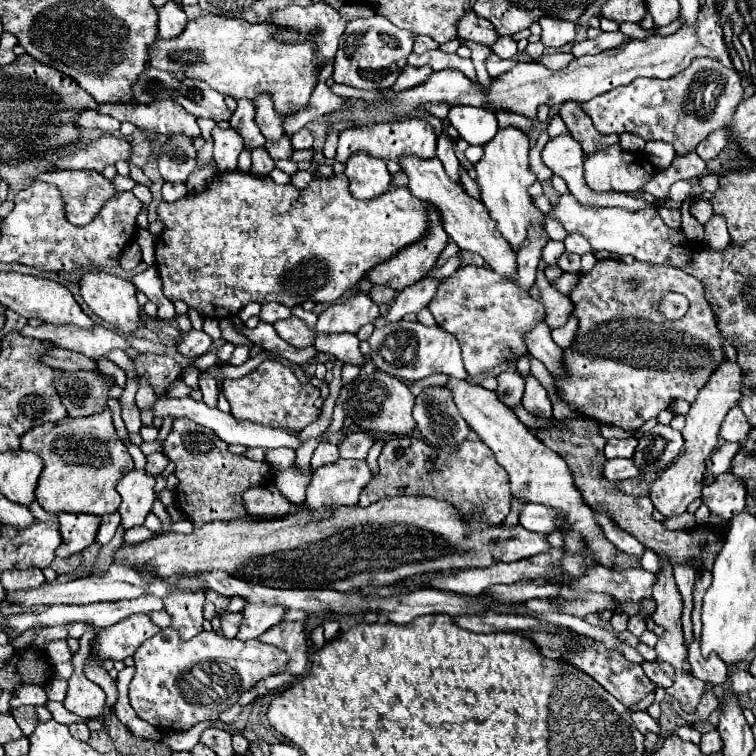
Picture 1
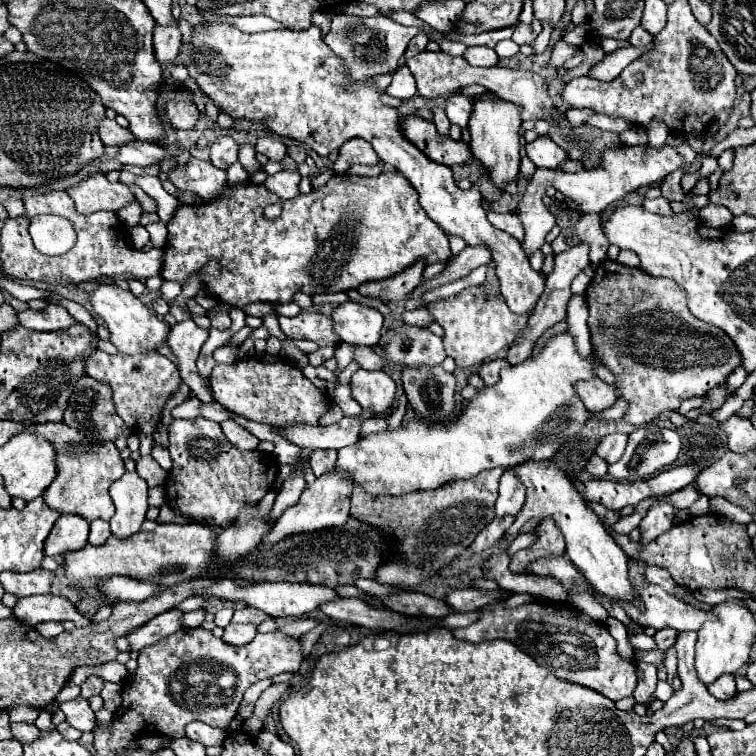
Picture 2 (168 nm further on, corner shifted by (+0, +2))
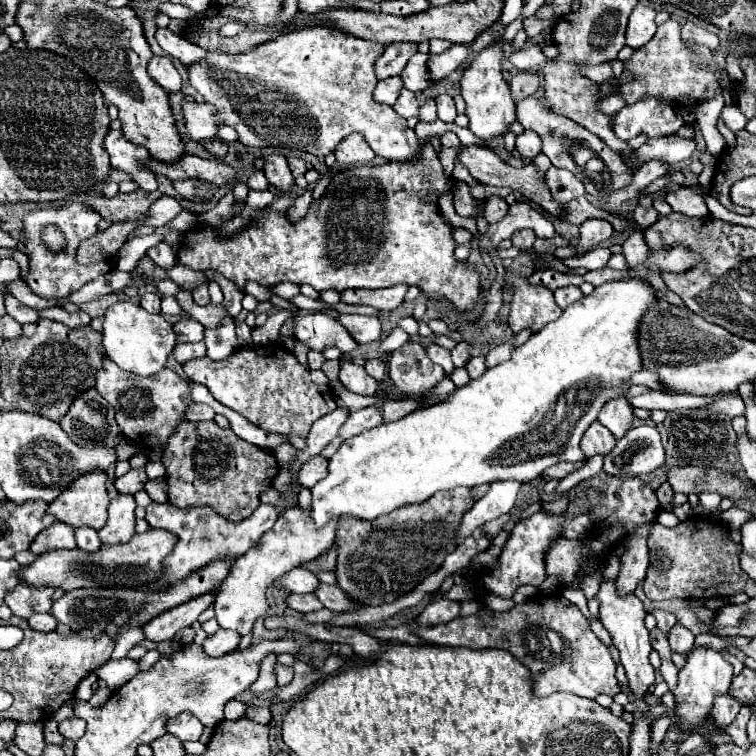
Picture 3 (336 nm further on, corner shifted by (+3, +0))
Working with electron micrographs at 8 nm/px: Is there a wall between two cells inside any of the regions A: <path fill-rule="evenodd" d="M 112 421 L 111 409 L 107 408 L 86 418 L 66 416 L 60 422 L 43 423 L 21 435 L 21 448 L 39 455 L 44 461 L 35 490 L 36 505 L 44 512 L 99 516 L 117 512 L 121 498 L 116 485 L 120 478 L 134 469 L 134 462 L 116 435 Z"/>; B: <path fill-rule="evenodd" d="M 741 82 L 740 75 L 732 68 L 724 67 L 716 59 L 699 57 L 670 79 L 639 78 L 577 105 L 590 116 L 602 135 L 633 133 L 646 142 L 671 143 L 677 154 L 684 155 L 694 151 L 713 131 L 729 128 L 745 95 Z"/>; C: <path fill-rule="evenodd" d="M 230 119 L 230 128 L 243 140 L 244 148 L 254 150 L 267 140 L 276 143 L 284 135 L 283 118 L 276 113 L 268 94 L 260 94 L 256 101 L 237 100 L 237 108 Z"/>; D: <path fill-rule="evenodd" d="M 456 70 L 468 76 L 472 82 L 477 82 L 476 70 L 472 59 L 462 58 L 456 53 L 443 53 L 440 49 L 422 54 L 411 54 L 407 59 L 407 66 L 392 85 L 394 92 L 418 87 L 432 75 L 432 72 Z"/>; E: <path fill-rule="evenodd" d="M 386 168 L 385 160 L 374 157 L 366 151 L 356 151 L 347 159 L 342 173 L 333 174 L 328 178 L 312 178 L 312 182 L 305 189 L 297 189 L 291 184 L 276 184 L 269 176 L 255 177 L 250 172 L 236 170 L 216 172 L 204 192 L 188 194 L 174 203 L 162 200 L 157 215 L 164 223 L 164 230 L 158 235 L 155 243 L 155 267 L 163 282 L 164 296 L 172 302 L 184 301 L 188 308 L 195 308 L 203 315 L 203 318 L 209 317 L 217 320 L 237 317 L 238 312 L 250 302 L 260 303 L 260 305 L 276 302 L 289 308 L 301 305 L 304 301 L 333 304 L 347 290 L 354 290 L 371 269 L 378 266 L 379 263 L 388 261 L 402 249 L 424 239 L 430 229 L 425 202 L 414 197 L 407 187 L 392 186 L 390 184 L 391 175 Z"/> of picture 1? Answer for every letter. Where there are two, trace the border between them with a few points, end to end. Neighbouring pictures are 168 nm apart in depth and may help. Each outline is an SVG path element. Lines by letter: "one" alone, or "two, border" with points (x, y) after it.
A: one
B: one
C: two, border (254, 102), (254, 122), (261, 134), (267, 139)
D: two, border (407, 65), (426, 65), (433, 71)
E: two, border (343, 172), (347, 178), (349, 190), (357, 198), (373, 198), (391, 187)

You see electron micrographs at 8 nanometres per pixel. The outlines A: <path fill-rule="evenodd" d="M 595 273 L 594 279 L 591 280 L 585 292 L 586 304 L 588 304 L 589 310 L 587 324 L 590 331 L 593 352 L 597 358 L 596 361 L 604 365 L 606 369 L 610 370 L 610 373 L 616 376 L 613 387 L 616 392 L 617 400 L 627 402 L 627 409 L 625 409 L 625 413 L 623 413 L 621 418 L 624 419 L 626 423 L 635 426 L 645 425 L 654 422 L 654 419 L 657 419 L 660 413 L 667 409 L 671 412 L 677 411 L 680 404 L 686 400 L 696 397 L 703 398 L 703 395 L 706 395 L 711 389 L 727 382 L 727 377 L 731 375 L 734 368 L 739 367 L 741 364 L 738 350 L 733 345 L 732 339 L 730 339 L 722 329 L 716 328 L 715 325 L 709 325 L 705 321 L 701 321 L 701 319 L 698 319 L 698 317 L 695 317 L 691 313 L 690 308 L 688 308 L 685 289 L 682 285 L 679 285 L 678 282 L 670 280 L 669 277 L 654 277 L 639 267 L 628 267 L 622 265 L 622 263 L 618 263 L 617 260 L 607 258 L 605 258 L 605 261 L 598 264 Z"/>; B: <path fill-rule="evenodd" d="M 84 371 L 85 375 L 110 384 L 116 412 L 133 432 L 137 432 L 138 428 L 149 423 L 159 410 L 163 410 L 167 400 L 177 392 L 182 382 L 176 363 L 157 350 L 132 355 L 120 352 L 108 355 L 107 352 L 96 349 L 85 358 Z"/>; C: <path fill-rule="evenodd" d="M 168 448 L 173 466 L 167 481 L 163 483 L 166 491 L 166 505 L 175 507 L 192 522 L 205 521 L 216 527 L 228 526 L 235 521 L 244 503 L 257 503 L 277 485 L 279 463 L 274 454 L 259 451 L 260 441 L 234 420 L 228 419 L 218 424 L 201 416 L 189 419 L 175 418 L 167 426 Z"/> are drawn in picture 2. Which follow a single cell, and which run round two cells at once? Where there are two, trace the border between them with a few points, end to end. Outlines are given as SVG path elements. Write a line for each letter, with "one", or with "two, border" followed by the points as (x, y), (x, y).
A: one
B: one
C: two, border (219, 424), (225, 438), (240, 450), (256, 448)

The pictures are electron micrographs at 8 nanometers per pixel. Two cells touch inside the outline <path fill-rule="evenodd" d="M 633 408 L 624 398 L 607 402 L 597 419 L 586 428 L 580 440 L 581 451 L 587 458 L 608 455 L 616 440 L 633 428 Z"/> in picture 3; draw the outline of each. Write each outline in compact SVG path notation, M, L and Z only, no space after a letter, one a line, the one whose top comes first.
M624 398L615 399L607 402L604 408L601 408L596 421L607 427L615 440L621 439L633 428L633 408Z
M595 420L590 424L589 428L586 428L585 434L582 435L580 440L580 446L581 451L585 453L587 458L590 458L598 454L602 456L608 455L615 442L616 440L609 429Z

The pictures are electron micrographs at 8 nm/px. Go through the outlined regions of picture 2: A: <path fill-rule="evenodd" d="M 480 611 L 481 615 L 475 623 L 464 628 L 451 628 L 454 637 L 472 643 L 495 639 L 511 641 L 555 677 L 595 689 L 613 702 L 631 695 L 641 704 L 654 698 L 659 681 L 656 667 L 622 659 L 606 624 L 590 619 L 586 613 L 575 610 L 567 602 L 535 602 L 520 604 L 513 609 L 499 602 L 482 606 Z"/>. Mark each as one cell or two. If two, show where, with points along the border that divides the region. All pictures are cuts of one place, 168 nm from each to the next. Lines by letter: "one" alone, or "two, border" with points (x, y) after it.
A: two, border (636, 662), (637, 685), (633, 694)

